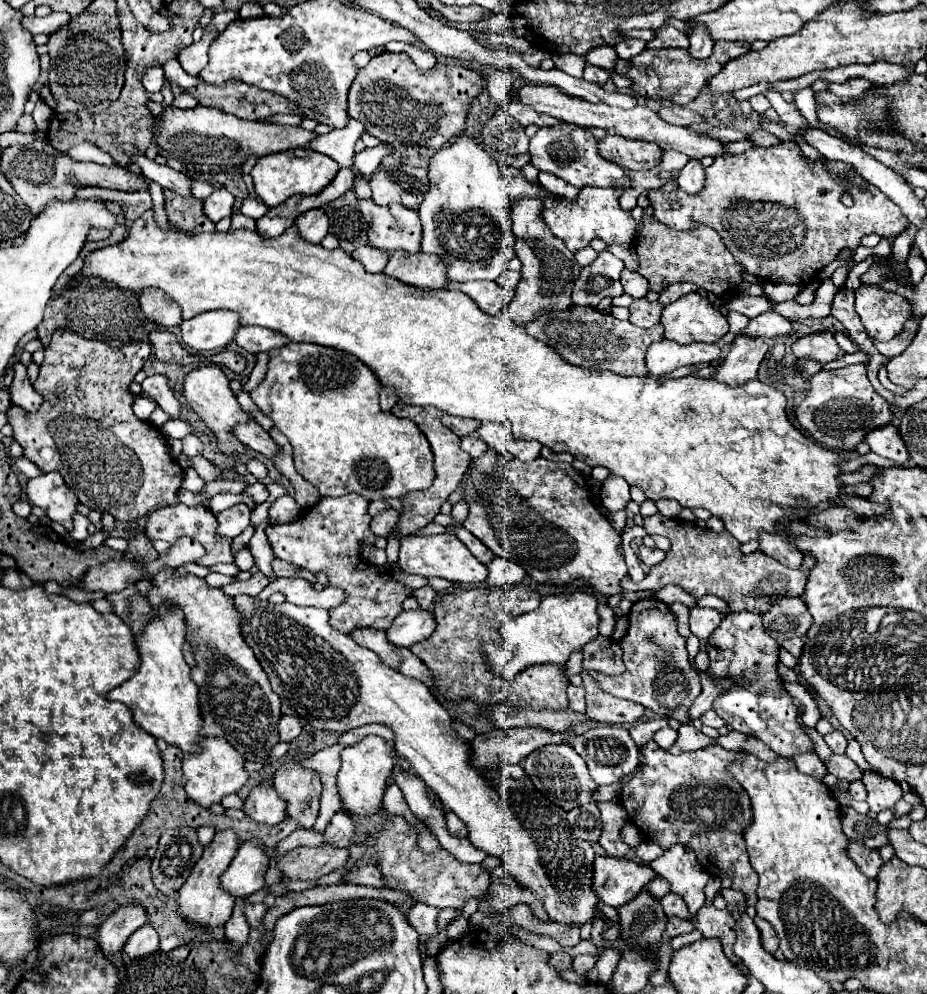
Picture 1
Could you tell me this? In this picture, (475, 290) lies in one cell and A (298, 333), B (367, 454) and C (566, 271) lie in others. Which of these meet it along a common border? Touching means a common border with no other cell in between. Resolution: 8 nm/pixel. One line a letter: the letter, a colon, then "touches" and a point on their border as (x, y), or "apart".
A: touches (473, 301)
B: apart
C: touches (509, 302)

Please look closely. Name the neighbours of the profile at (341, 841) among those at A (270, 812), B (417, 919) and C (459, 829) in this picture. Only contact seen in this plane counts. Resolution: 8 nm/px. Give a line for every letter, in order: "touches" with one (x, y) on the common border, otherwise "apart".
A: apart
B: apart
C: apart

